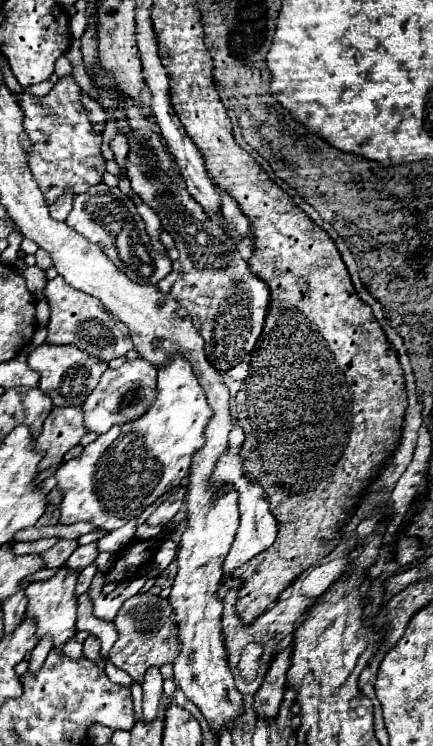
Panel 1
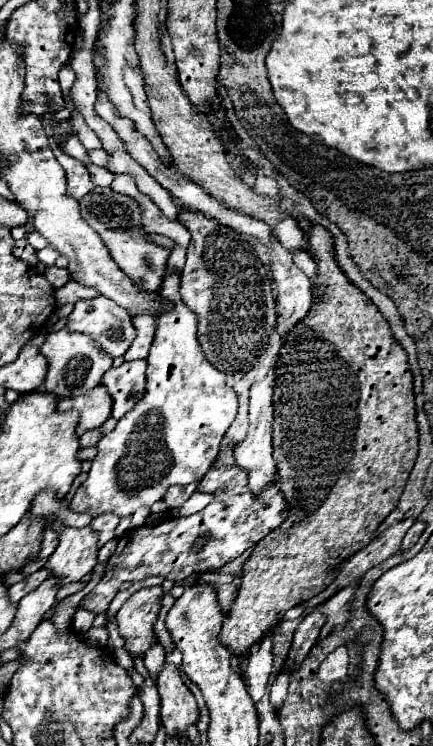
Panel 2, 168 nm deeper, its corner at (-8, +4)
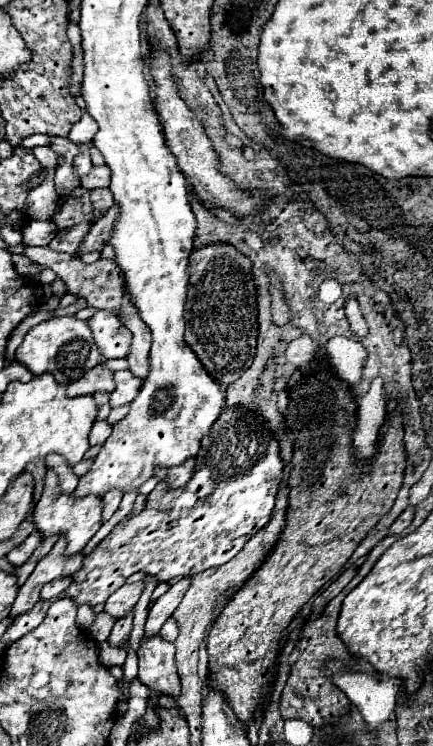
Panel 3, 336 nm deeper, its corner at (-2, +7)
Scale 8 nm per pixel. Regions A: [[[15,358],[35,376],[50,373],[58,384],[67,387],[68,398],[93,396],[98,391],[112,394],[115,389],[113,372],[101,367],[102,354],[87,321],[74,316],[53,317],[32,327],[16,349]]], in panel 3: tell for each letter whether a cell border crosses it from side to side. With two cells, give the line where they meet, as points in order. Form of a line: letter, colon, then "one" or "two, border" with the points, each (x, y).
A: two, border (100, 364), (98, 363), (66, 386)

